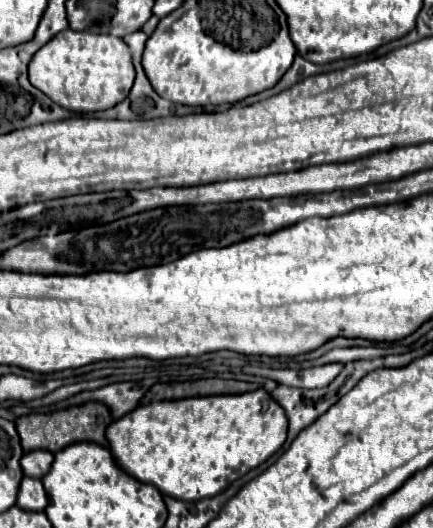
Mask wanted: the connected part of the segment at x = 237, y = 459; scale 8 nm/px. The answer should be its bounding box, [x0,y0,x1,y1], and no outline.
[107,390,287,502]

